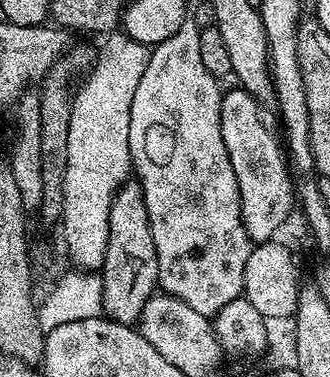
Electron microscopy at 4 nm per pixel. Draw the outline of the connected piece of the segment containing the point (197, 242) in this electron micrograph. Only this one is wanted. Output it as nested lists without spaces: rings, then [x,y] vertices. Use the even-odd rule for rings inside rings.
[[[187,17],[183,25],[167,41],[156,44],[150,50],[147,69],[143,69],[143,77],[139,77],[139,86],[135,89],[135,97],[131,97],[131,133],[129,134],[129,161],[132,174],[136,182],[143,189],[143,201],[147,205],[147,217],[151,237],[155,241],[155,253],[159,261],[159,273],[157,281],[160,290],[167,295],[173,295],[189,305],[196,312],[212,317],[223,309],[231,301],[242,298],[244,289],[244,270],[247,266],[248,255],[251,250],[251,240],[247,229],[243,225],[241,216],[241,202],[239,201],[239,181],[235,181],[235,169],[231,169],[231,157],[227,157],[227,145],[223,145],[223,129],[219,109],[221,108],[221,96],[223,87],[220,87],[218,76],[207,73],[203,65],[203,56],[199,53],[199,37],[202,28],[198,27],[196,18]]]

